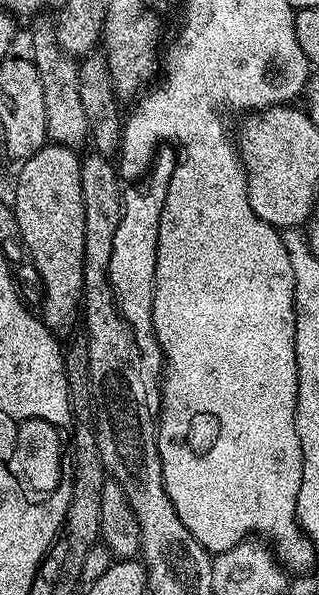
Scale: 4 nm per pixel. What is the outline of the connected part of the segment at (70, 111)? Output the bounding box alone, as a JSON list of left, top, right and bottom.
[30,17,90,149]

